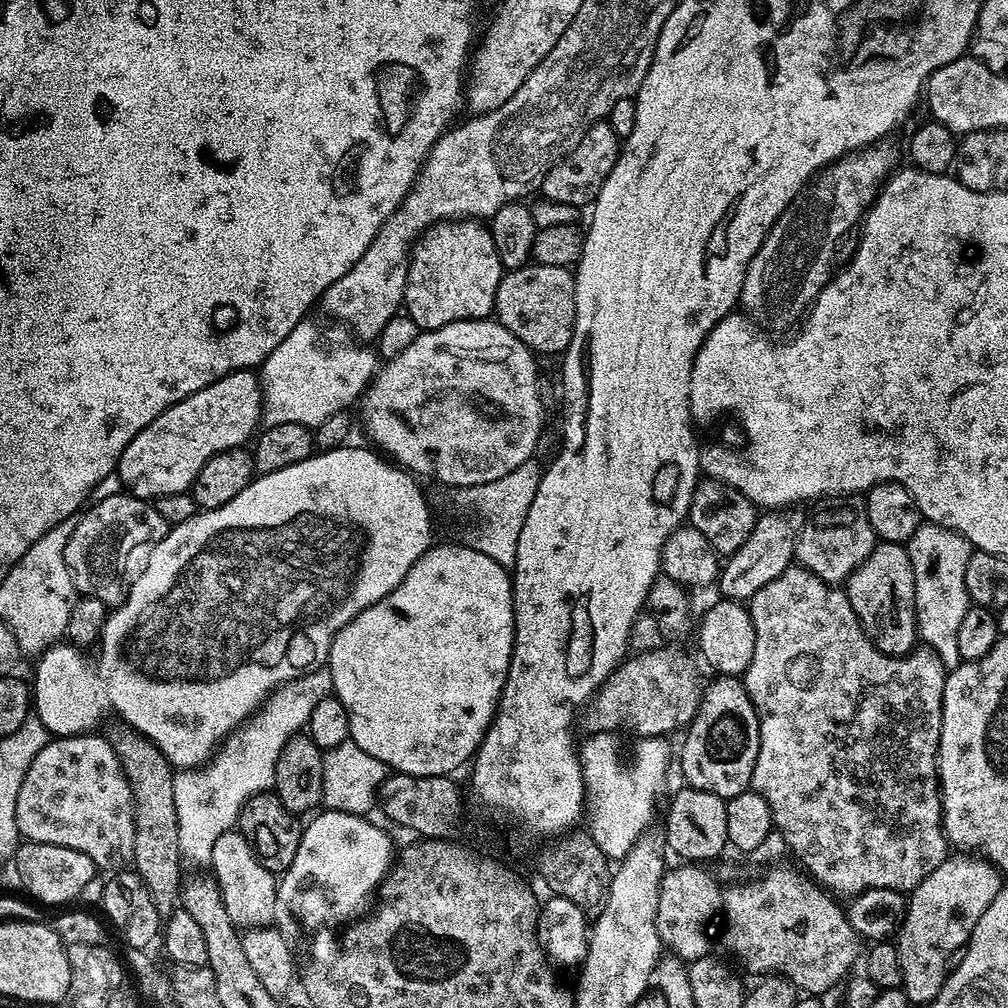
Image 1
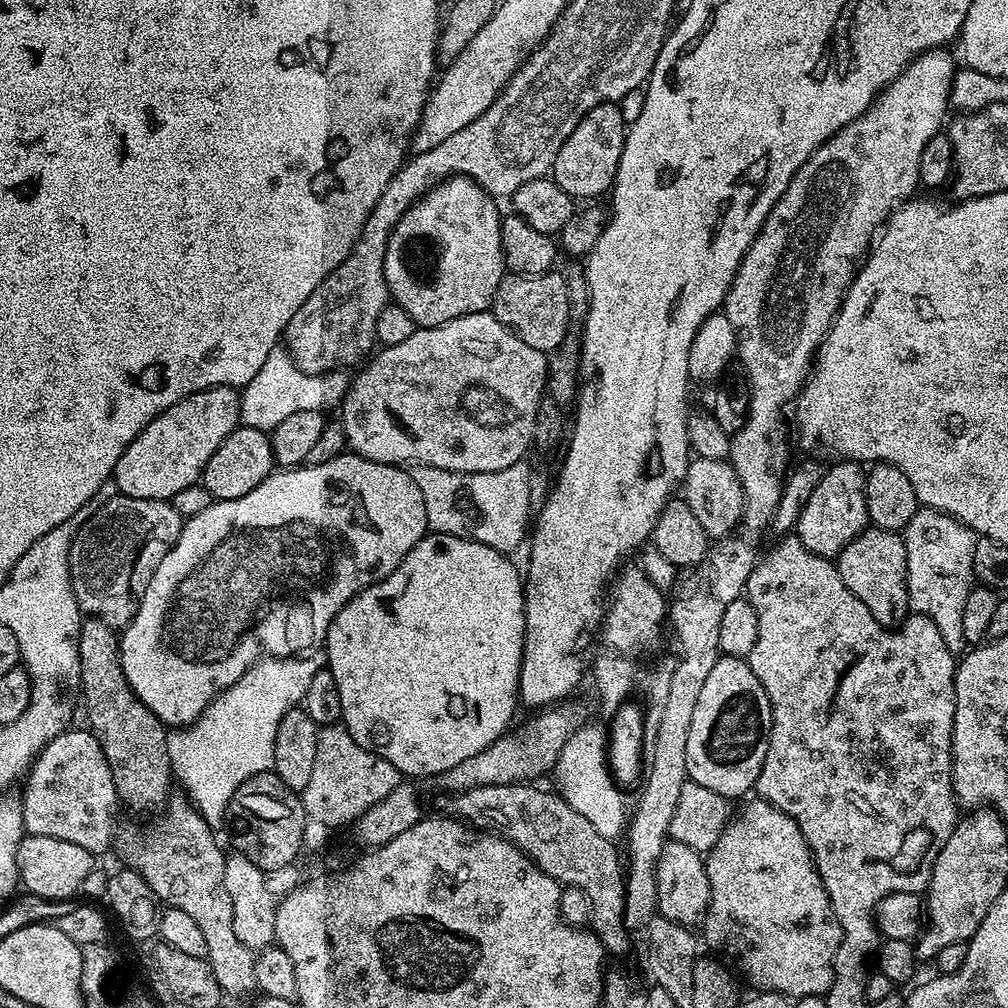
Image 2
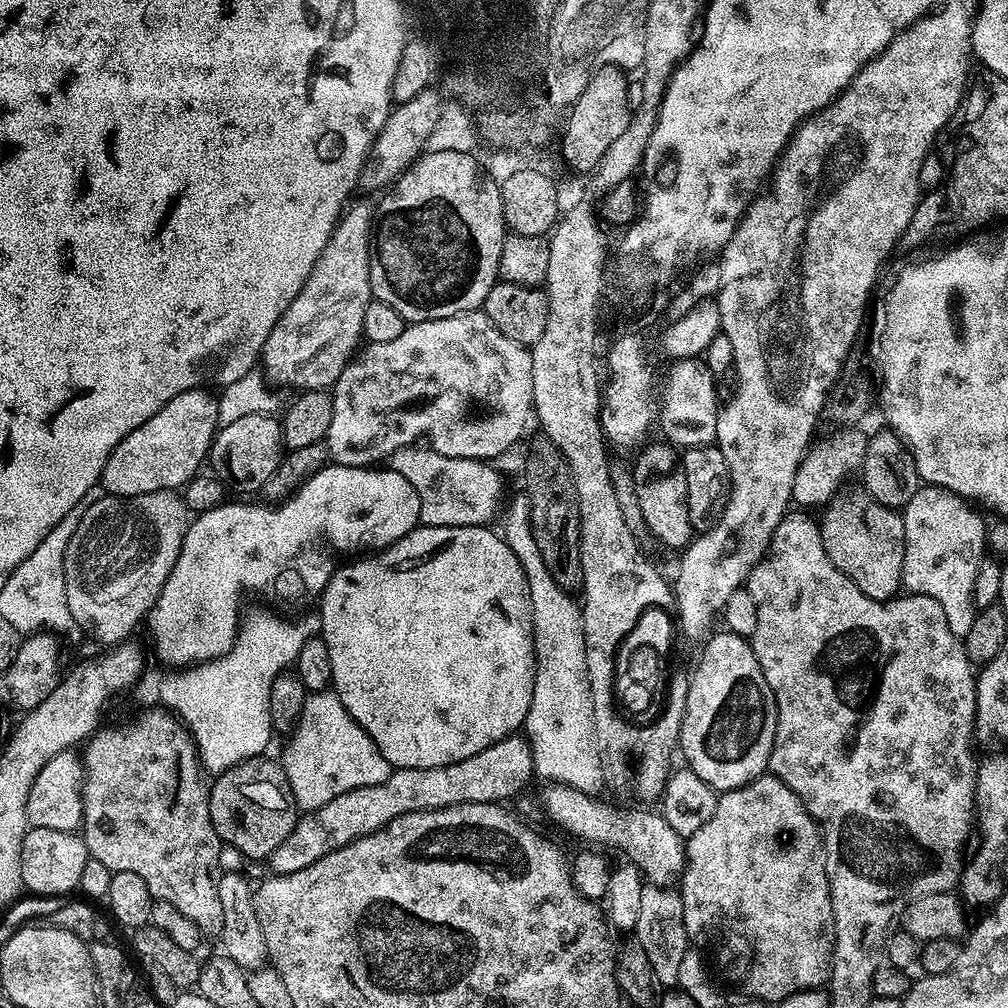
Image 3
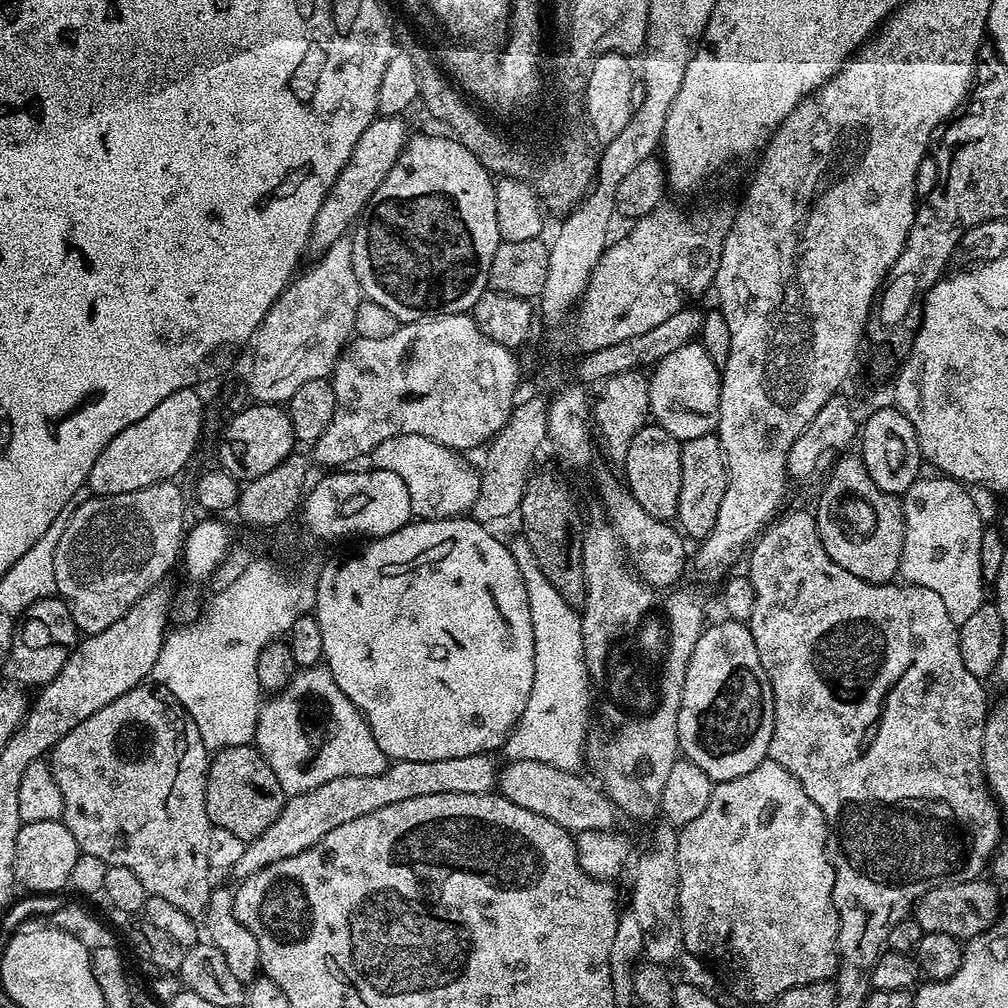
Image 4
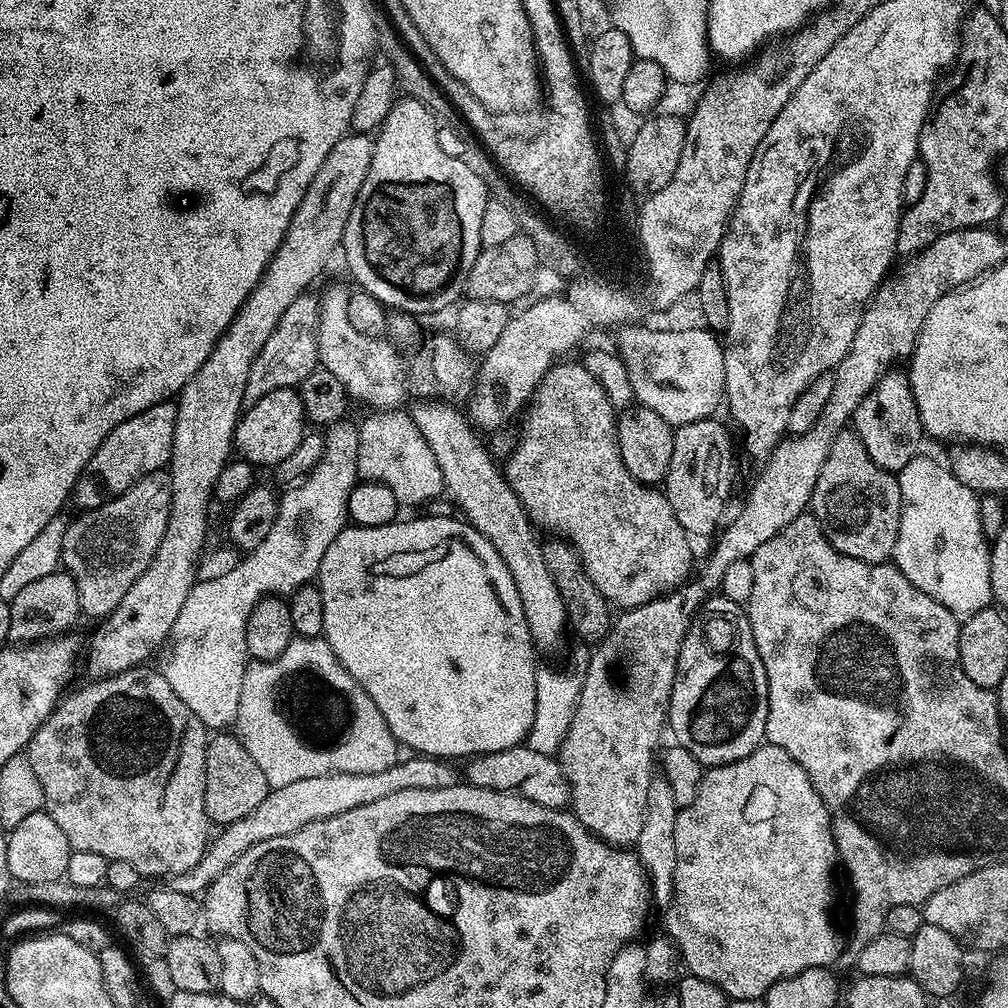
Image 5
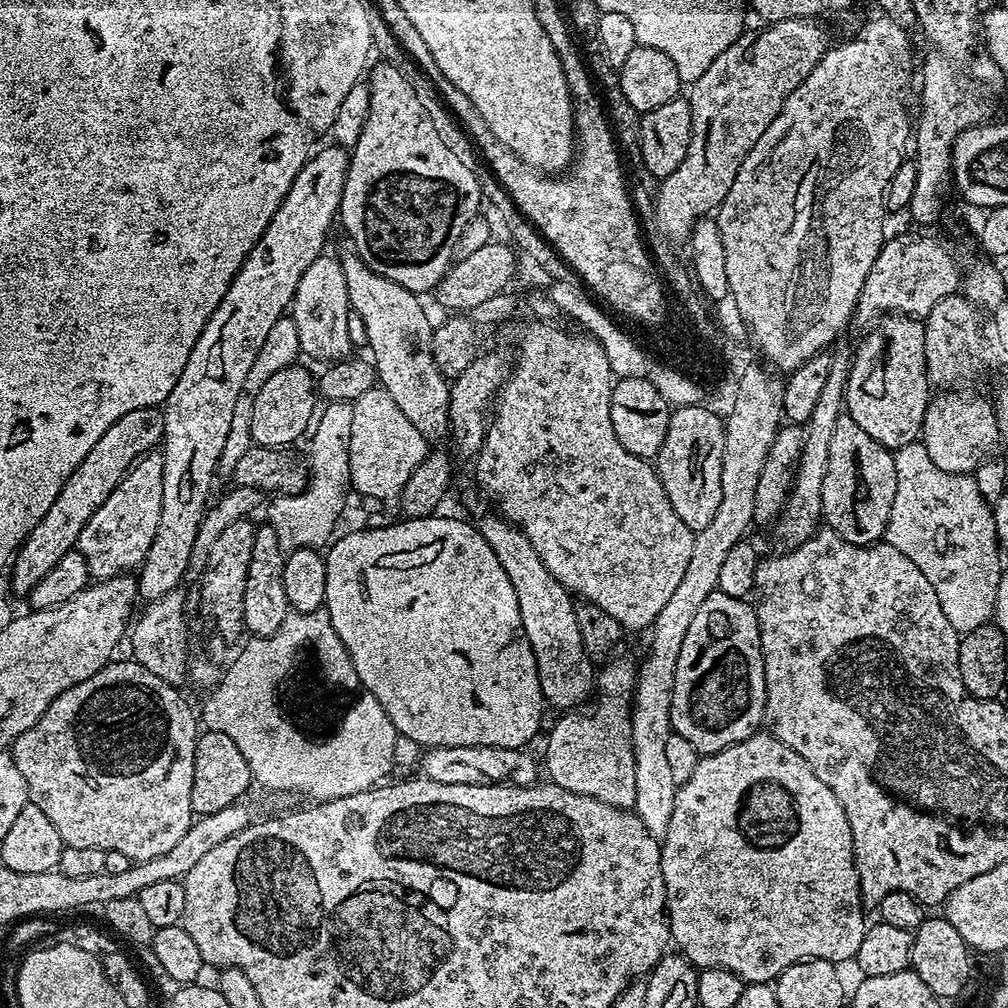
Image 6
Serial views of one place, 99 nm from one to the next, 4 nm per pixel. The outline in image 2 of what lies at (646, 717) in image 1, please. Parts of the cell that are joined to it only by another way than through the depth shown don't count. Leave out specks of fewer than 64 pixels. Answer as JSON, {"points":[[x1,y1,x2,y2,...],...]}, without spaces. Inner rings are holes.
{"points":[[556,706,551,709,552,716,544,716,548,714,540,714,537,720,532,721,521,730,520,736,512,736,513,734,505,734,499,736,498,739,490,746,486,746,486,750,482,750,478,754,474,754,474,758,466,758,466,762,458,762,458,766,450,766,450,770,443,772,441,776,435,777,434,784,440,788,445,788,448,794,457,792,465,792,466,790,474,790,478,786,498,786,499,784,527,784,529,782,539,781,539,776,544,776,553,771,556,767,556,759,560,756,560,751,565,742,572,737,573,732,585,723,586,716,583,716,583,708,564,708,568,706]]}

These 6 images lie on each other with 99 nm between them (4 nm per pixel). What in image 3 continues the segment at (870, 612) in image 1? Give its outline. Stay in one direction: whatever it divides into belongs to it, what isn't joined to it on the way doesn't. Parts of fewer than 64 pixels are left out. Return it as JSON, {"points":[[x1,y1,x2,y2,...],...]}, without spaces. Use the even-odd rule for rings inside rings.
{"points":[[867,498,861,500,844,500,830,504,825,509,824,520,819,521,820,541,834,566,875,600,893,599,902,588,902,562,904,561,904,518,895,508,886,508]]}

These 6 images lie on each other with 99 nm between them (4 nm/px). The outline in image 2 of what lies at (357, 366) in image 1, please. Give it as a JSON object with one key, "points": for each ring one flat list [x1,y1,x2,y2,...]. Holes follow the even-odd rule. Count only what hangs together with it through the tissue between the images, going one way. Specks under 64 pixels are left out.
{"points":[[277,346,274,350,270,350,270,358,262,362,262,370,258,370,258,374,254,374,254,378,250,378,250,382,245,384,240,392,240,424,246,428,271,433,272,428,278,426,278,422,282,422,289,414,294,414,297,410,318,410,327,413,328,408,335,409,343,401,348,392,349,383,349,373,344,370,306,374,292,361,287,347]]}

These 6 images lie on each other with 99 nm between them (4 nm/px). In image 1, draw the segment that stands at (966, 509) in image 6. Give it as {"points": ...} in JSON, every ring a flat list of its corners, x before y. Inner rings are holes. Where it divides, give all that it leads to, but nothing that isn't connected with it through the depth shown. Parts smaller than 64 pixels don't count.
{"points":[[921,523,920,528,906,542,910,562,914,570,914,586,916,587,916,630,919,639,932,649,936,659,952,662,957,659,958,626,970,607,970,599,966,588,966,564,974,551,971,544,962,534,937,524]]}

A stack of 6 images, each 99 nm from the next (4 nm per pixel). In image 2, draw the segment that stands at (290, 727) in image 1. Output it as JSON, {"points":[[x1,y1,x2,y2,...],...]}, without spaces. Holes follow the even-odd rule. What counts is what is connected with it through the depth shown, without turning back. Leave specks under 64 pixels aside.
{"points":[[270,656,261,658,209,704,193,724,168,732,172,775,181,784,183,795,213,830,225,823,228,807,242,782,254,774,272,771,274,738,278,724,291,708,303,705,306,690,322,671,322,664,312,658]]}

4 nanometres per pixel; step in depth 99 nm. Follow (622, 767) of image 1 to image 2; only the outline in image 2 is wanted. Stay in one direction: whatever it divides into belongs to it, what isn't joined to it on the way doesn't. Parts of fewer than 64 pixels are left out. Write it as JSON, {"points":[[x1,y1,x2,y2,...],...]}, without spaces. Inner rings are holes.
{"points":[[591,722,581,724,562,746,560,756,556,759,554,776,560,779,559,795,567,804,574,806,582,818,587,818,598,834,611,841,615,841,616,836,625,835,630,824,630,804,624,801,625,793,609,772,608,736,603,727,600,729]]}

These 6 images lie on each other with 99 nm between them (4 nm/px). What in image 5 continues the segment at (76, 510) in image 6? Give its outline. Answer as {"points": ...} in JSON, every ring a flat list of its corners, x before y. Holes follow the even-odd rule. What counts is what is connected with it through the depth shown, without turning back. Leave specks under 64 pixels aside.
{"points":[[163,400,136,416,126,418,98,446,98,450,86,462,78,482,72,487,71,499,76,500,77,509,101,508,113,496,121,496,134,482,138,482,147,472,161,471,171,461,174,446,174,426,176,425,176,404]]}

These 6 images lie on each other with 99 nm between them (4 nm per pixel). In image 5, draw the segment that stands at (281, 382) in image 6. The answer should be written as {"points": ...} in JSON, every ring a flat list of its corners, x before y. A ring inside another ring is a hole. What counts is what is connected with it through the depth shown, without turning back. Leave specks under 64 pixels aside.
{"points":[[292,386,270,390,262,398,247,405,243,409,240,419,236,421,234,452,239,459,257,469,272,470,277,464,290,458,290,454,294,454,294,450,298,450,305,435,306,421,299,391]]}

